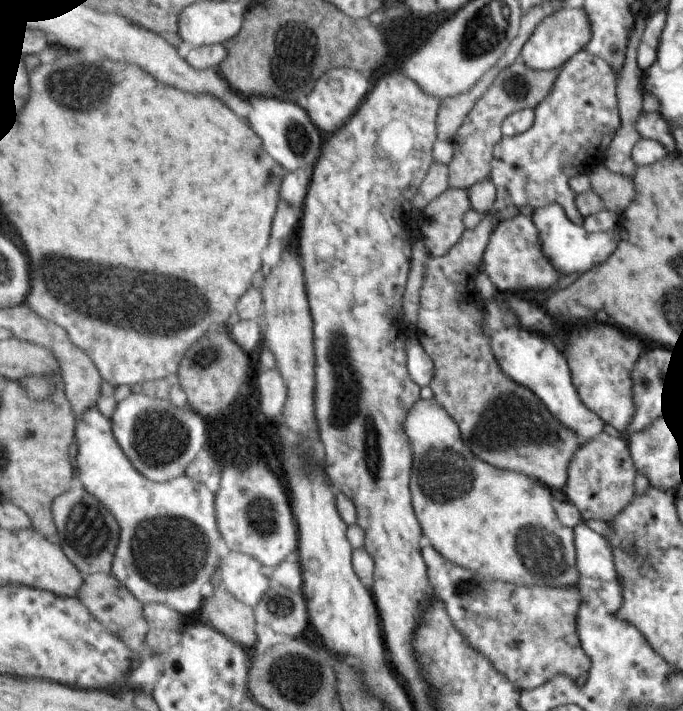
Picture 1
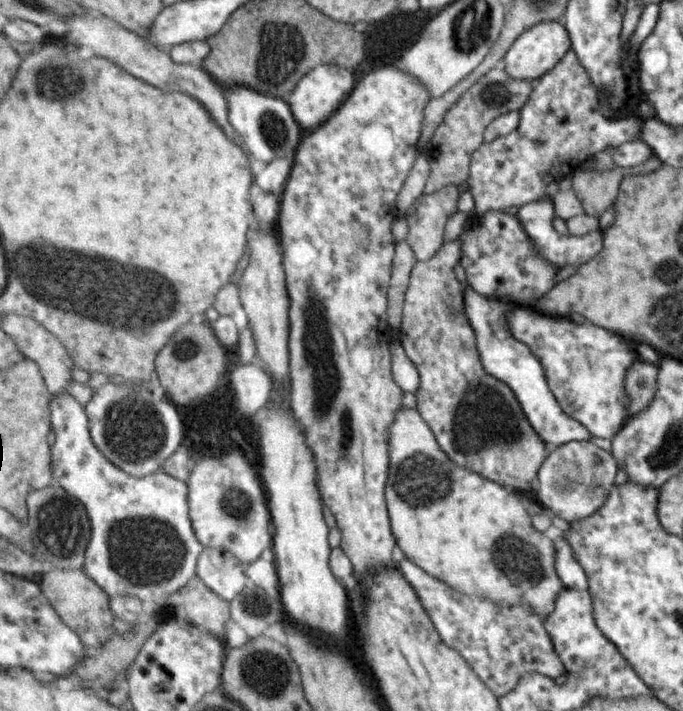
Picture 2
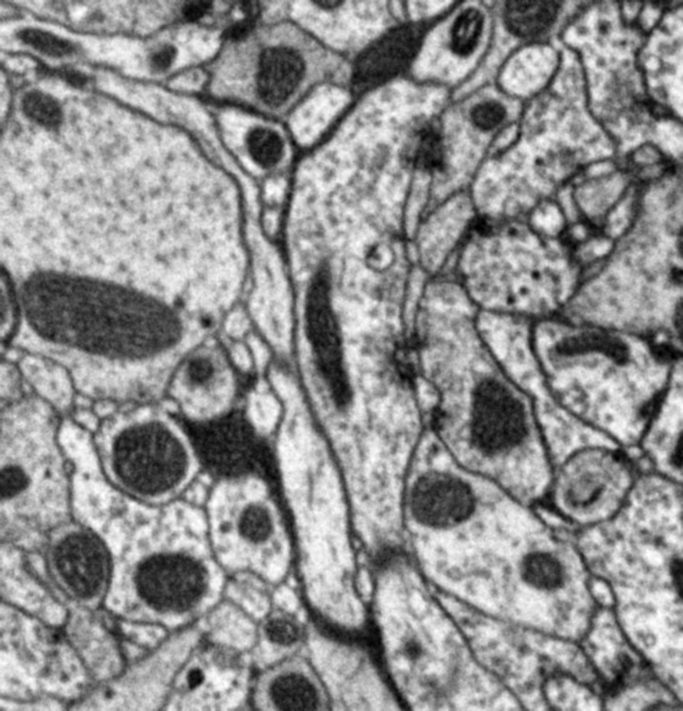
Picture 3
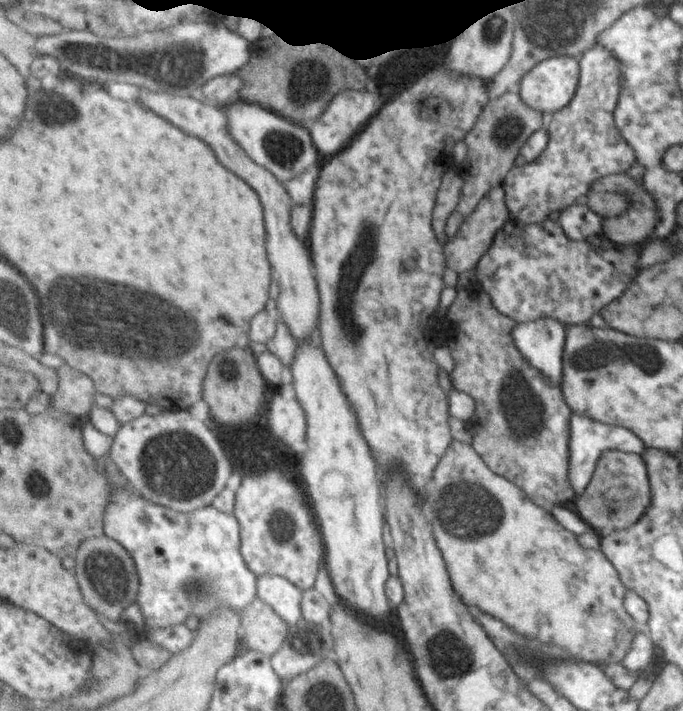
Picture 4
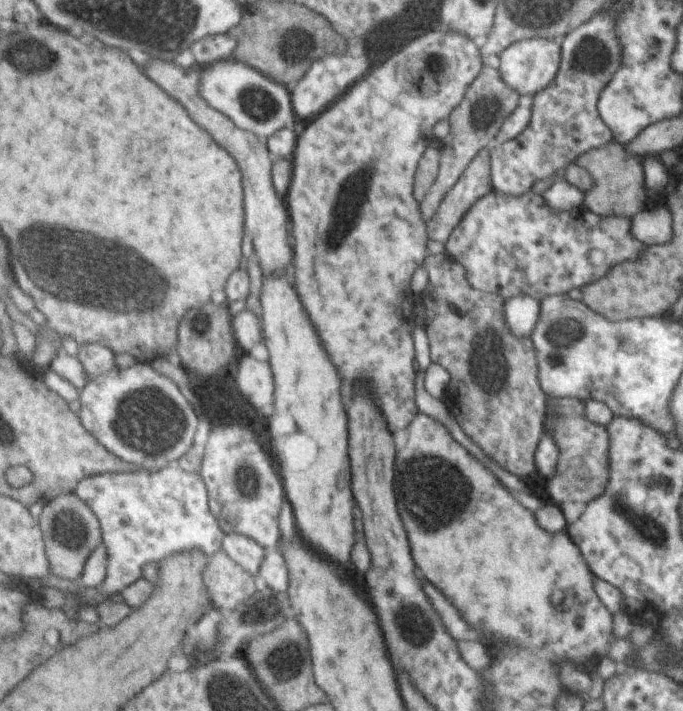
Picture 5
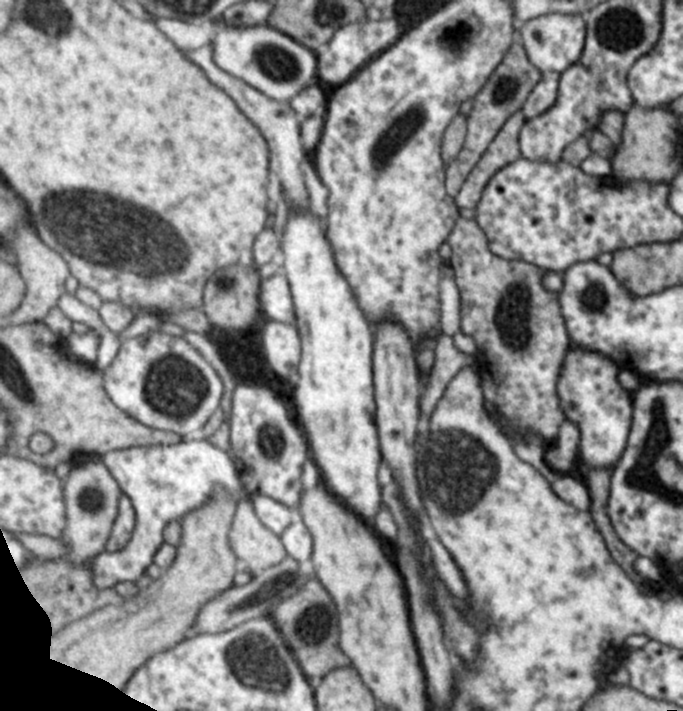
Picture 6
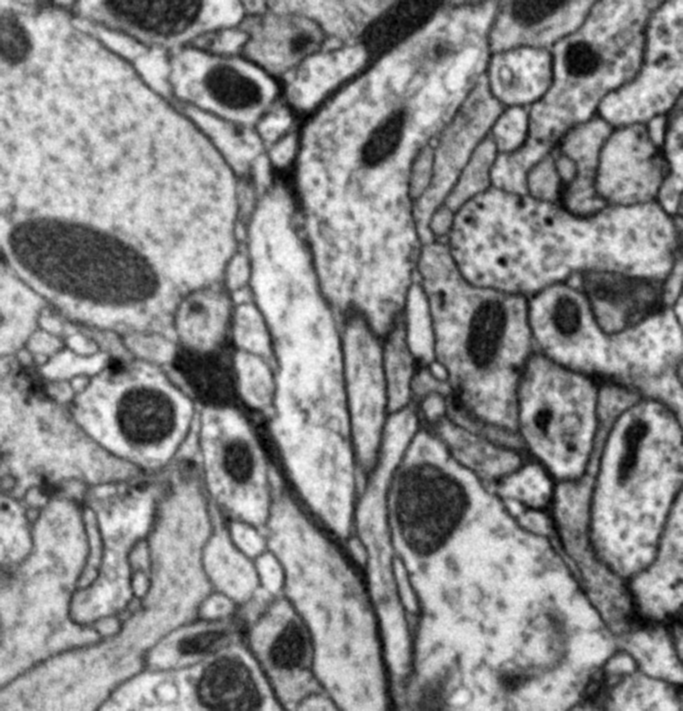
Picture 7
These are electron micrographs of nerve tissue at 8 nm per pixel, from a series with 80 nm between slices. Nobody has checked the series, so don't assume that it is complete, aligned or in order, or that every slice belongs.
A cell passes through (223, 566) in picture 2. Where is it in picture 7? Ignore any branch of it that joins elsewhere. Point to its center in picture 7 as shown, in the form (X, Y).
(253, 542)

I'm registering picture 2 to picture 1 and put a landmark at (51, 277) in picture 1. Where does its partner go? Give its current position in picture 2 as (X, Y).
(33, 273)

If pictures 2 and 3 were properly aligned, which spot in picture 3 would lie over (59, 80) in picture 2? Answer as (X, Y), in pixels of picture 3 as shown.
(59, 117)

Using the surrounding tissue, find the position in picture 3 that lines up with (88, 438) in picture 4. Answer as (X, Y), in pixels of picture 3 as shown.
(58, 428)

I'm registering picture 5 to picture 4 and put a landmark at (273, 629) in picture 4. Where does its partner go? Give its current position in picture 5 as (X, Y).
(237, 592)

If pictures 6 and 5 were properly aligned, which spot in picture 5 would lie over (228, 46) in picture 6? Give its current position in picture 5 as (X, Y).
(198, 78)

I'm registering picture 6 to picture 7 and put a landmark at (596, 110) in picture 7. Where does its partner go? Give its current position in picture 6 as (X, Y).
(626, 81)

